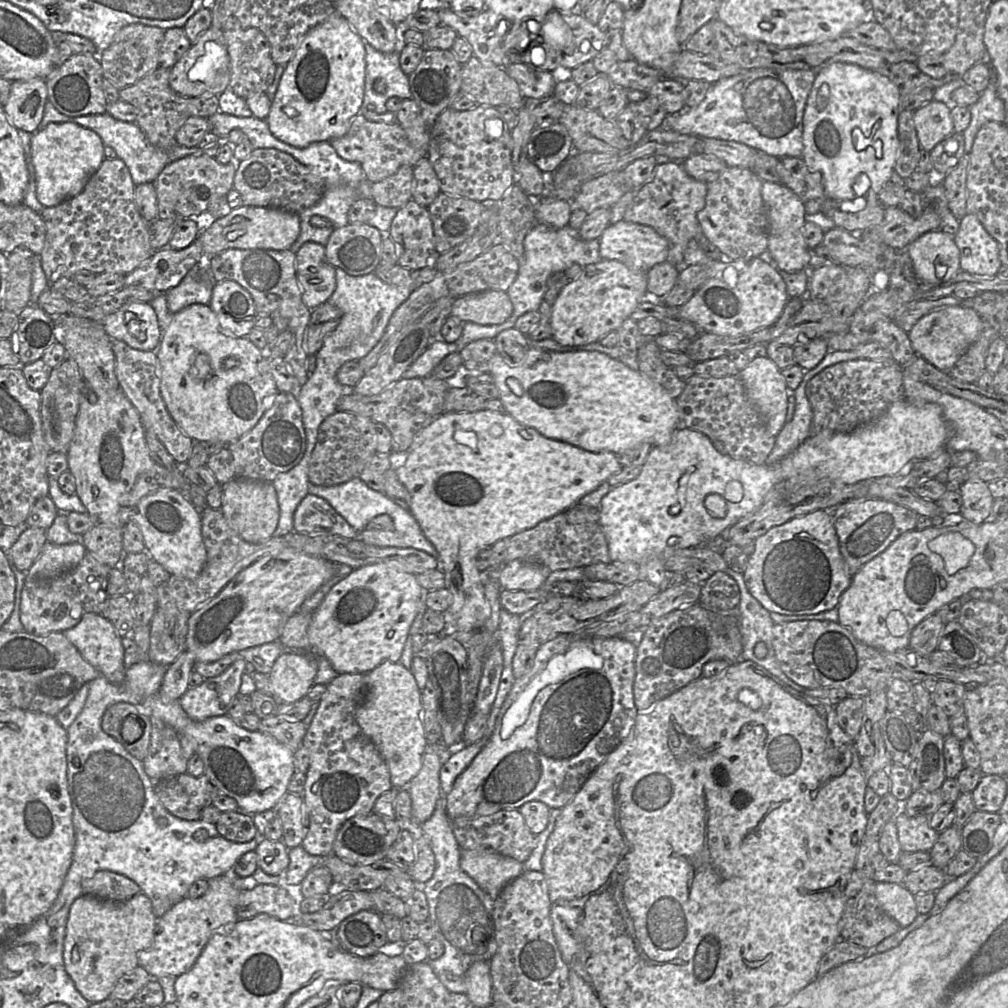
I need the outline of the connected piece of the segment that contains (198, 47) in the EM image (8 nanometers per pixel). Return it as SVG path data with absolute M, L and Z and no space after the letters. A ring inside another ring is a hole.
M208 28L192 44L183 57L170 69L169 85L179 95L185 97L200 97L205 95L219 96L230 83L230 60L223 31Z

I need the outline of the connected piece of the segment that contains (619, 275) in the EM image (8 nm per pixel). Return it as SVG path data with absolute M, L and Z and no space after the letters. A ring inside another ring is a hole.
M602 260L598 263L588 265L584 267L582 273L576 280L572 280L564 287L561 291L560 295L556 299L553 304L552 314L550 318L550 326L552 328L552 339L557 341L559 344L563 346L579 346L586 345L594 342L599 342L604 336L609 334L610 332L617 331L618 328L622 325L622 323L630 318L633 311L637 308L637 306L642 302L642 296L647 292L647 272L633 270L627 267L625 264L616 261L616 260Z

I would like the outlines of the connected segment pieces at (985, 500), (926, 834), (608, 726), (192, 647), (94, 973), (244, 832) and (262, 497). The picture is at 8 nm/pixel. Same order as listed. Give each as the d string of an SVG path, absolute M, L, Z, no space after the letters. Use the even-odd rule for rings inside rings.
M964 481L959 485L957 491L962 500L960 515L974 525L986 522L994 501L987 483Z
M904 812L896 815L894 820L902 853L929 852L933 848L939 833L930 827L930 816L909 817Z
M559 634L541 644L531 670L514 680L489 741L446 795L446 812L450 820L519 809L533 800L545 803L550 809L565 807L596 768L628 737L635 724L639 713L633 692L636 652L637 648L621 637Z
M287 548L278 554L267 554L259 558L253 564L239 572L215 597L203 604L200 608L191 614L188 621L185 651L192 653L196 662L210 663L221 659L227 654L234 652L239 653L247 648L279 640L288 619L300 609L301 605L307 598L312 596L323 584L336 575L337 565L344 564L335 564L327 559L307 555L293 548Z
M140 892L125 902L80 896L71 905L63 946L64 967L75 987L90 1003L110 997L117 981L138 963L138 953L148 949L158 919L150 899Z
M242 811L222 812L215 826L220 836L232 842L245 843L259 837L253 815Z
M235 477L222 485L221 510L229 524L239 536L249 543L261 543L272 536L279 521L279 504L272 482Z

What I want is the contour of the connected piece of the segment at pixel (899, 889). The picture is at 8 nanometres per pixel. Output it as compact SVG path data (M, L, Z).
M877 882L875 896L881 908L900 928L909 926L918 916L915 895L901 884Z

